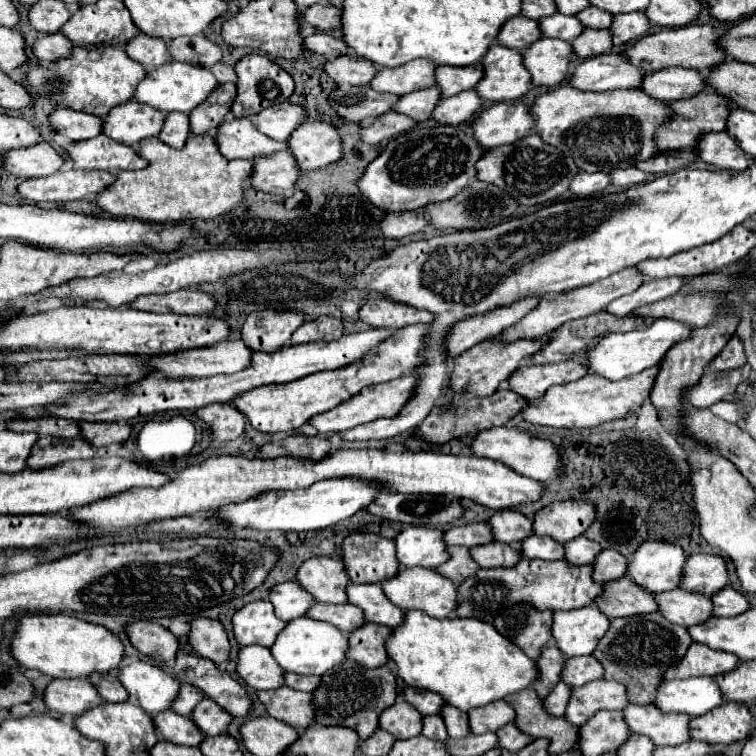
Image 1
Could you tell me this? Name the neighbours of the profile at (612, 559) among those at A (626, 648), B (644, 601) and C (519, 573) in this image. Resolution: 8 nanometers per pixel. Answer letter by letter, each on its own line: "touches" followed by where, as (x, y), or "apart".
A: apart
B: touches (614, 579)
C: touches (593, 577)

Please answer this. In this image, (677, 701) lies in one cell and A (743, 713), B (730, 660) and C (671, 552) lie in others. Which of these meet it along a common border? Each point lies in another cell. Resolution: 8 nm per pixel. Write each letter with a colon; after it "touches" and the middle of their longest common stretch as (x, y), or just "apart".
A: touches (708, 711)
B: touches (688, 677)
C: apart

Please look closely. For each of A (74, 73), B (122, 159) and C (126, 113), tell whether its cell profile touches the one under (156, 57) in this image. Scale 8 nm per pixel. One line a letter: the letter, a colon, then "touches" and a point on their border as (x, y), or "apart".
A: touches (132, 58)
B: apart
C: apart

